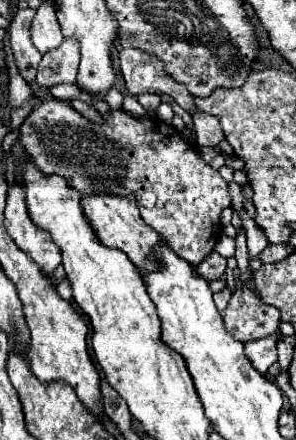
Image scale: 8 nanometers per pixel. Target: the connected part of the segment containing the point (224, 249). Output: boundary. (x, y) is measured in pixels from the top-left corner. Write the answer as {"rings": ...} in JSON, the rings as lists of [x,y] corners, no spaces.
{"rings":[[[221,236],[217,246],[215,246],[215,252],[219,252],[223,258],[229,258],[235,254],[235,238],[229,238],[229,236]]]}

